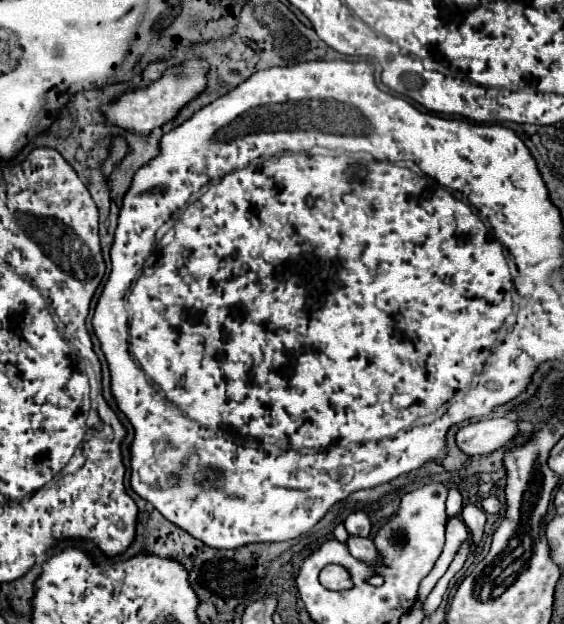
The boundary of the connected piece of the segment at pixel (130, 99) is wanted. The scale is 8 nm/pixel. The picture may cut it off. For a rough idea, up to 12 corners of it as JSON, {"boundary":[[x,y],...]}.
{"boundary":[[208,65],[168,69],[104,105],[110,125],[148,135],[206,87]]}

